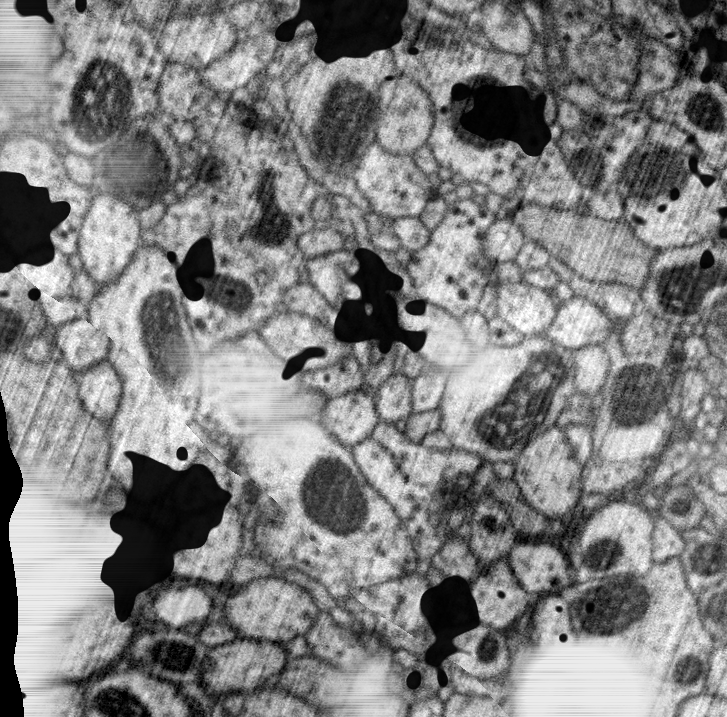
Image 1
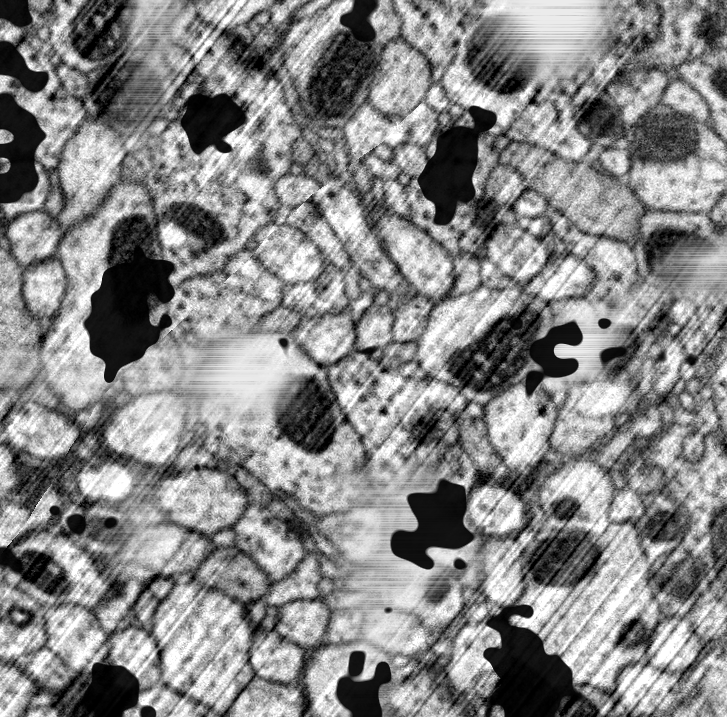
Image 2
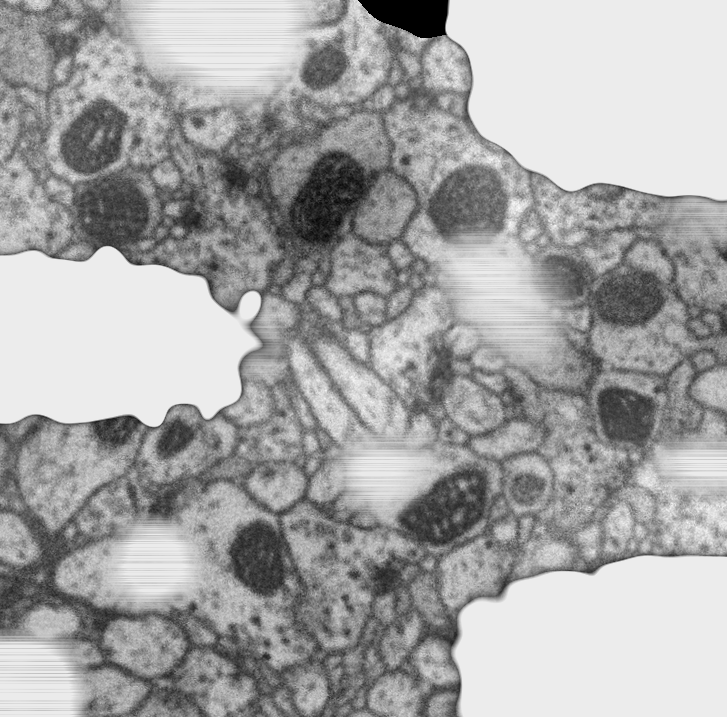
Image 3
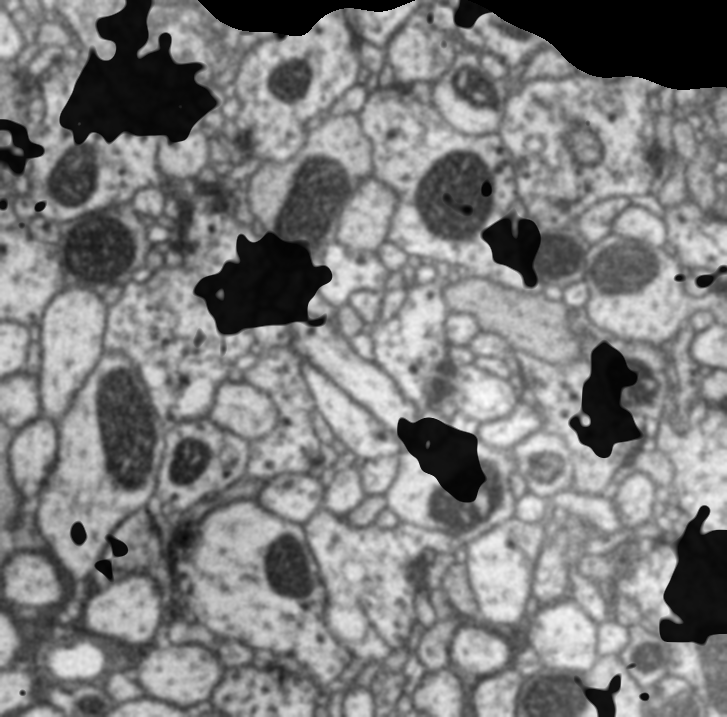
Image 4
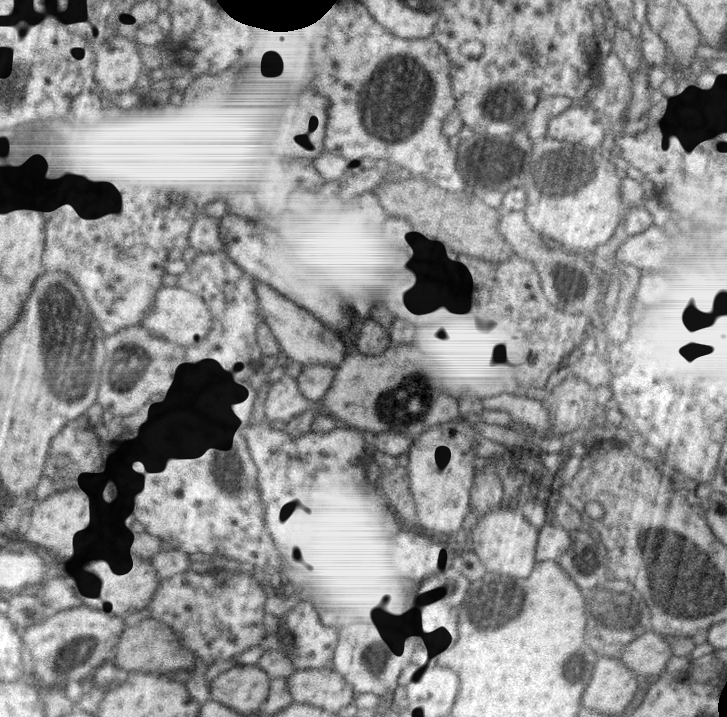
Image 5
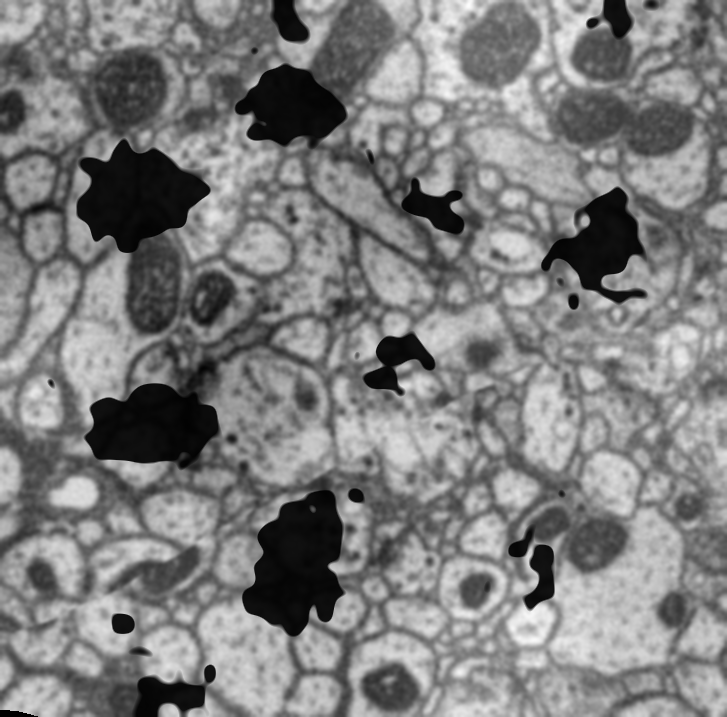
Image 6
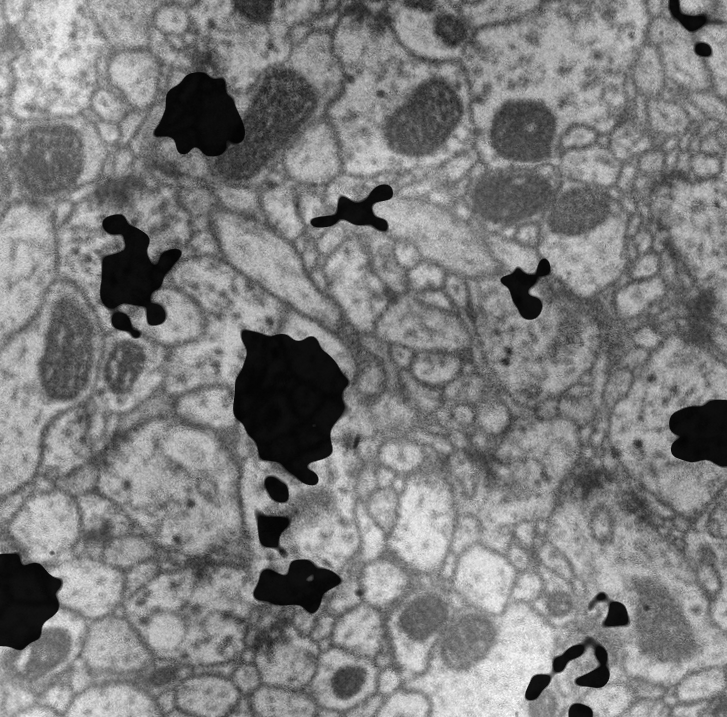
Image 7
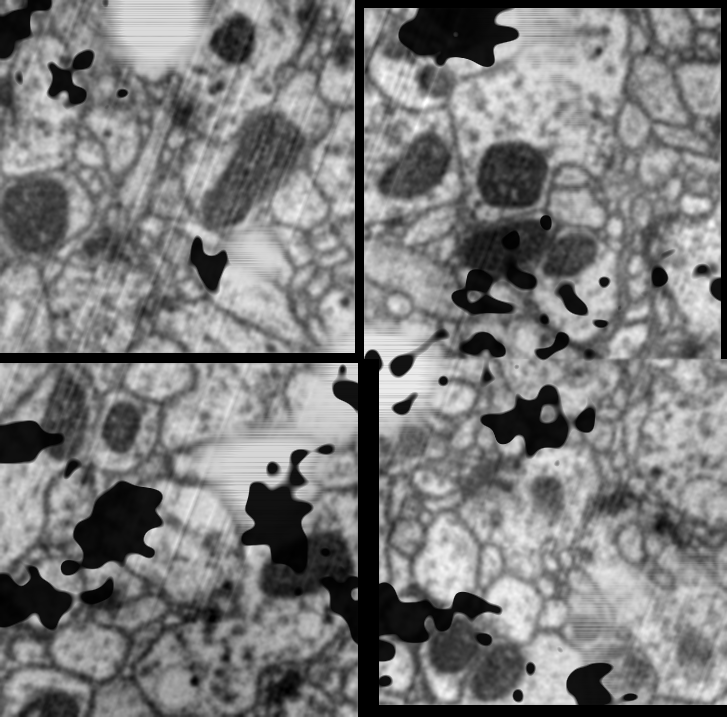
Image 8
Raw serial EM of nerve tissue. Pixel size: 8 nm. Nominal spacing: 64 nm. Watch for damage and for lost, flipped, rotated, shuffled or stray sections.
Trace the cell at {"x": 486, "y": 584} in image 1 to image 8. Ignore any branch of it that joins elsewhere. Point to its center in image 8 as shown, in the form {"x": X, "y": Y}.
{"x": 390, "y": 667}

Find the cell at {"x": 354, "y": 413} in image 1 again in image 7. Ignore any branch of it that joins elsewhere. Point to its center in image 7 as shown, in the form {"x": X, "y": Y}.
{"x": 216, "y": 407}

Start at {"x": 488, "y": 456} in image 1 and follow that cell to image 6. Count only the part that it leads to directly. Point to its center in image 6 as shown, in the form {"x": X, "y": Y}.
{"x": 477, "y": 338}

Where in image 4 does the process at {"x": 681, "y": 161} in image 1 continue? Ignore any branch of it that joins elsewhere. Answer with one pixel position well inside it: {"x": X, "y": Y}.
{"x": 636, "y": 292}

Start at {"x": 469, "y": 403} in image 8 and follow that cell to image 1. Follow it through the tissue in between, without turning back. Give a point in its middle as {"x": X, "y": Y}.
{"x": 578, "y": 324}

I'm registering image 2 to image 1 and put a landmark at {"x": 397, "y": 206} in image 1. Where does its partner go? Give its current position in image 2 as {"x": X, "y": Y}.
{"x": 407, "y": 134}

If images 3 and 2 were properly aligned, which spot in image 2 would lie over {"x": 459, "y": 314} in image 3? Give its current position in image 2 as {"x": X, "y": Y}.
{"x": 496, "y": 161}

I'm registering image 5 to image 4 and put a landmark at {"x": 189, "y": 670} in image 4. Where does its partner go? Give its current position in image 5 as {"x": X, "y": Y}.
{"x": 134, "y": 576}

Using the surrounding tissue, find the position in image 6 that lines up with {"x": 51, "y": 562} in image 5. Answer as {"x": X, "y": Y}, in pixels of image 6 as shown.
{"x": 126, "y": 487}

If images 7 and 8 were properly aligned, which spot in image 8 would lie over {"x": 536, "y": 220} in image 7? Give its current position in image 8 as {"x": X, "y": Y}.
{"x": 531, "y": 265}

